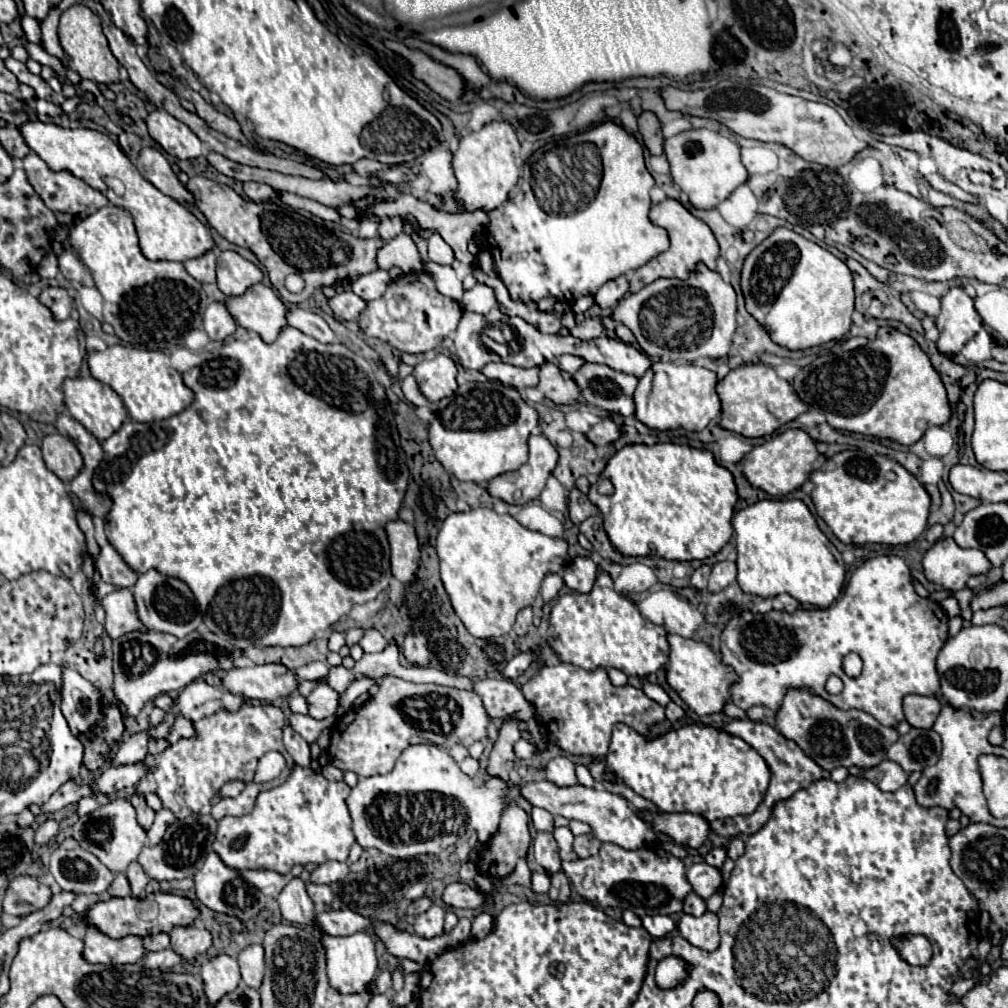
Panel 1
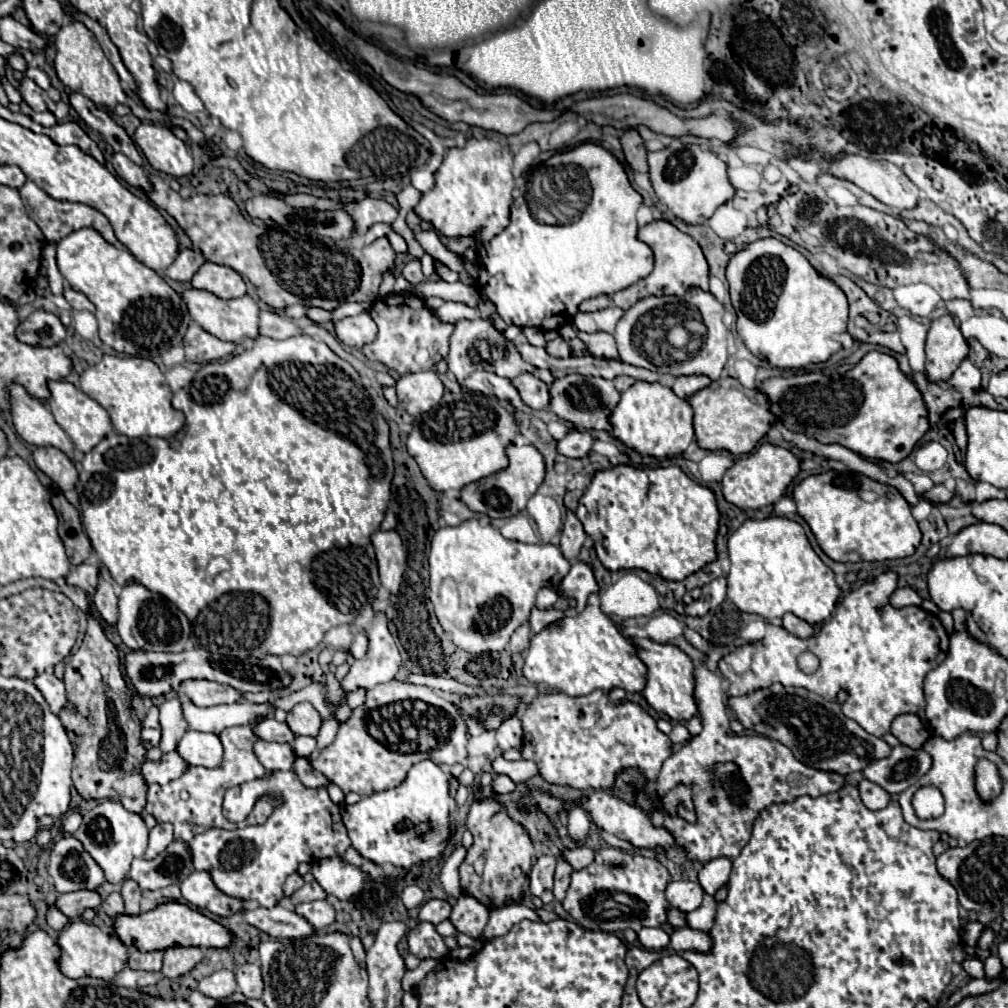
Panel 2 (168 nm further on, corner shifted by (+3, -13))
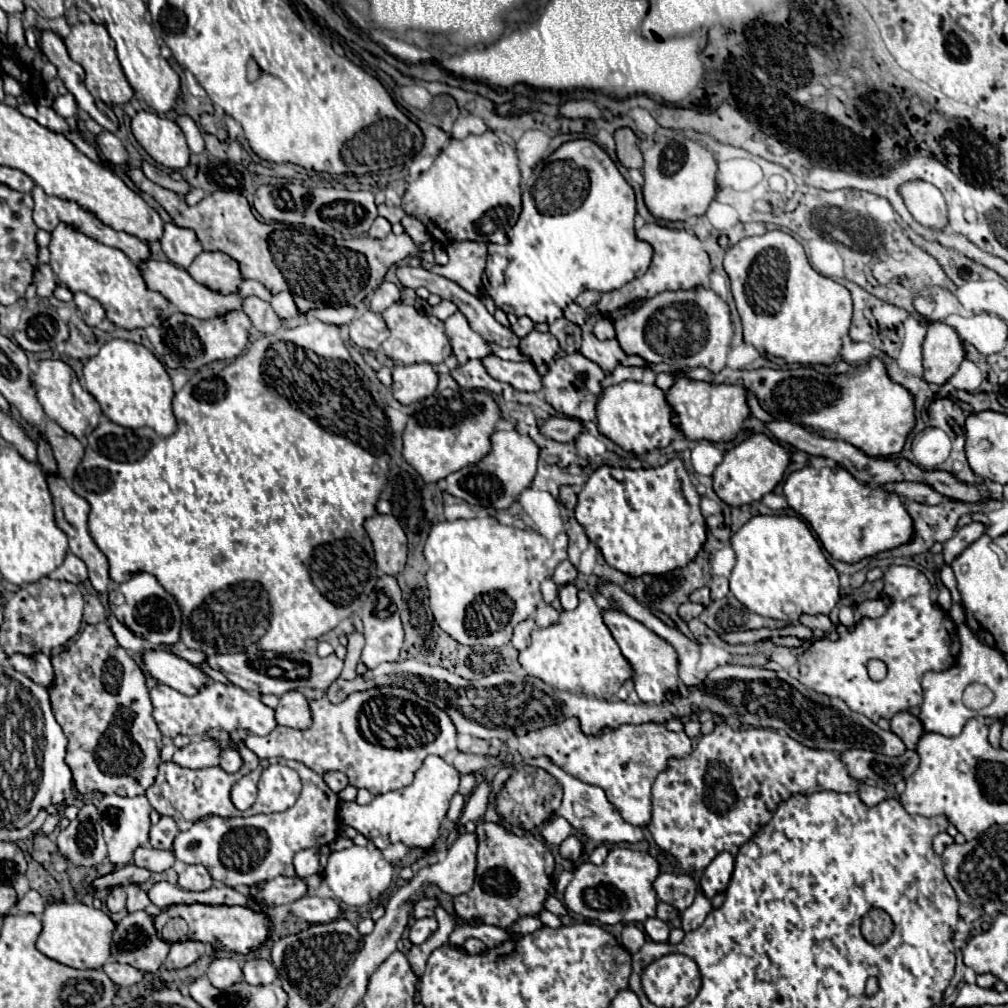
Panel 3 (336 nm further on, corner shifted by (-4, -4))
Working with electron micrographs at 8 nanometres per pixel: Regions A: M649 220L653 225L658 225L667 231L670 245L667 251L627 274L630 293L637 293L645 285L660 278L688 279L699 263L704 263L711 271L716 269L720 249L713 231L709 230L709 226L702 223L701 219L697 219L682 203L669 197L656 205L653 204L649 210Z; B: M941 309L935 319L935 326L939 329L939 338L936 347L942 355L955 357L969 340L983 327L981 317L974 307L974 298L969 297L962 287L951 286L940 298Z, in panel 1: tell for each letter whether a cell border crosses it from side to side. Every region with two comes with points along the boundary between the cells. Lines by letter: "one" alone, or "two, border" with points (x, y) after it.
A: one
B: one

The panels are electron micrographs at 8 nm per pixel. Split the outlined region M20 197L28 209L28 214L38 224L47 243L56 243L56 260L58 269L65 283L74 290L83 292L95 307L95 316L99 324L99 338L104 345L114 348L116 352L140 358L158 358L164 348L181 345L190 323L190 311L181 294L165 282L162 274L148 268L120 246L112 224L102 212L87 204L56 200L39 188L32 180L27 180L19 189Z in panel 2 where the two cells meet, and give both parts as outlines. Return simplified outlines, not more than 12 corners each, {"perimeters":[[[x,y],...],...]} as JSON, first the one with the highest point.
{"perimeters":[[[27,180],[19,189],[47,243],[94,228],[119,244],[112,224],[87,204],[56,200]],[[94,228],[56,243],[99,338],[154,360],[193,323],[161,273]]]}

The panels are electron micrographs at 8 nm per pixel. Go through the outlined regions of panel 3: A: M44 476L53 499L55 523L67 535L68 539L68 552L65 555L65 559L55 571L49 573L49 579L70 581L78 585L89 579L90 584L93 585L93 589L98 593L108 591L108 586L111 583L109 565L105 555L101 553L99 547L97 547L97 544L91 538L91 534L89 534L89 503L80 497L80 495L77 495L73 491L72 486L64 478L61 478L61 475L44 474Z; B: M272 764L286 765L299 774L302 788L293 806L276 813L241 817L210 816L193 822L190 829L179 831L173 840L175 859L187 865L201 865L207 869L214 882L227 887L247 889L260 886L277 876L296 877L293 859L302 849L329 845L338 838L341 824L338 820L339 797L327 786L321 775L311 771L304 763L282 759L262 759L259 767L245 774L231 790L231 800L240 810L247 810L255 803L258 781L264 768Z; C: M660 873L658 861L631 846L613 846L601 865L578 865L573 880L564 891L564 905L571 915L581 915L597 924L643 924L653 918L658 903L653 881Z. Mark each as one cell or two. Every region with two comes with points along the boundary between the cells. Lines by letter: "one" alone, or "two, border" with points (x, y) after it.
A: two, border (68, 552), (71, 551), (86, 566), (88, 578)
B: one
C: one

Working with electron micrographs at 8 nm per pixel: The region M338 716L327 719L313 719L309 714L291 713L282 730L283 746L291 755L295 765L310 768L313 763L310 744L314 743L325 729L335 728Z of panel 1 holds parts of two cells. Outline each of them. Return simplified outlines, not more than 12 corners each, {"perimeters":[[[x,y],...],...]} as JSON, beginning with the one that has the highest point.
{"perimeters":[[[291,713],[286,724],[307,743],[314,743],[325,729],[335,728],[338,716],[313,719]],[[285,724],[283,746],[295,765],[310,768],[310,743]]]}

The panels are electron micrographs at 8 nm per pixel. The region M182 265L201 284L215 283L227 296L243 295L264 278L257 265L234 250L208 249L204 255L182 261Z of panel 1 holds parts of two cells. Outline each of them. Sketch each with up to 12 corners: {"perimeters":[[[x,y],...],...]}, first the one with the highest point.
{"perimeters":[[[217,250],[182,261],[201,284],[214,283]],[[217,251],[214,283],[243,295],[263,275],[240,253]]]}

